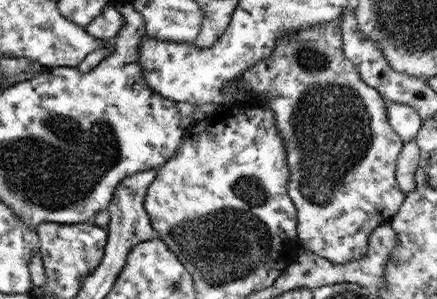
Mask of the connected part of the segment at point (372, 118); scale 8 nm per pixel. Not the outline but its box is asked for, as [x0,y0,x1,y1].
[216,22,406,264]

